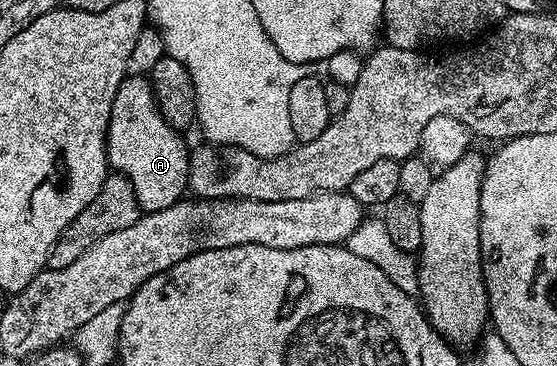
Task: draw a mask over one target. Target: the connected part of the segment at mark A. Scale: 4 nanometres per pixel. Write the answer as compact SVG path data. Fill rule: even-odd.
M129 76L121 82L117 98L113 98L113 110L109 114L107 127L107 162L118 175L125 176L137 196L137 202L144 213L165 210L178 204L188 191L187 171L189 170L189 148L183 145L184 137L176 128L169 126L161 114L147 76Z

